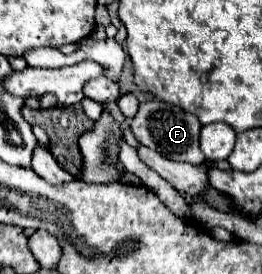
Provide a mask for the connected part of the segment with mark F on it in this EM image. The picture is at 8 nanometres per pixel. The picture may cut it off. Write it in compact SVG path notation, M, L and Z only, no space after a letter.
M153 99L153 101L141 103L137 115L131 119L131 131L141 145L161 153L165 159L183 161L191 165L201 165L205 161L205 155L201 155L201 149L199 149L199 131L201 131L199 119L165 101Z

